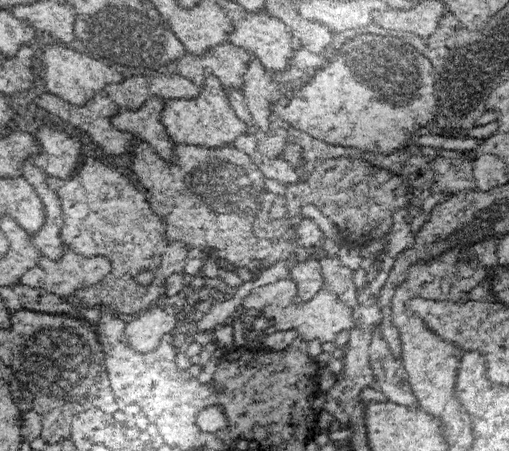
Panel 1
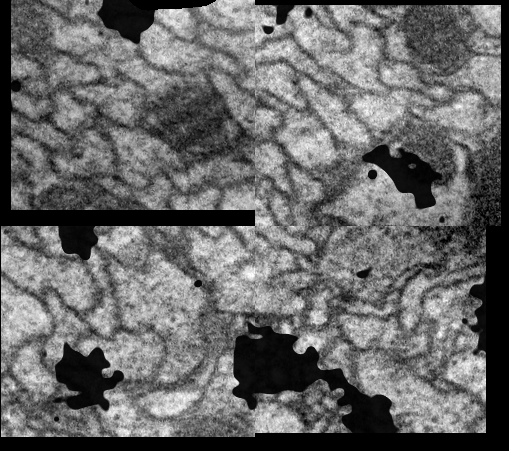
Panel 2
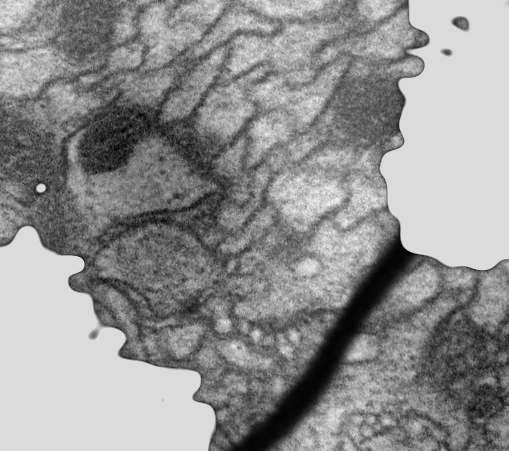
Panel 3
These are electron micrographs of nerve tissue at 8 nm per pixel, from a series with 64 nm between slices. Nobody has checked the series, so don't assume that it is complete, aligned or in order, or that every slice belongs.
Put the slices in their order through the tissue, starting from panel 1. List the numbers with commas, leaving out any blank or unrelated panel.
1, 3, 2

